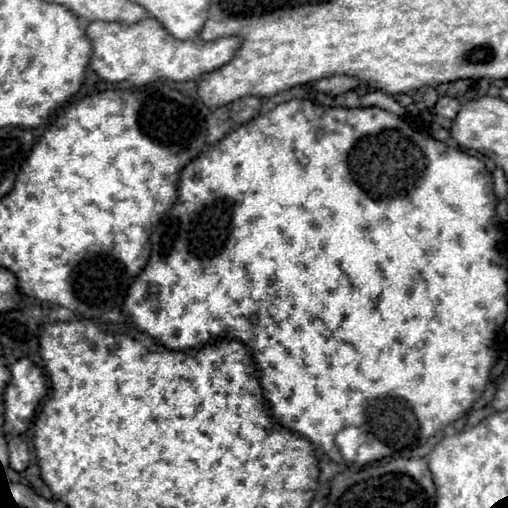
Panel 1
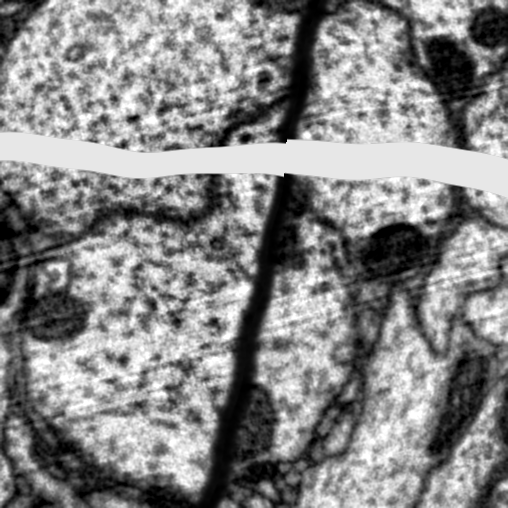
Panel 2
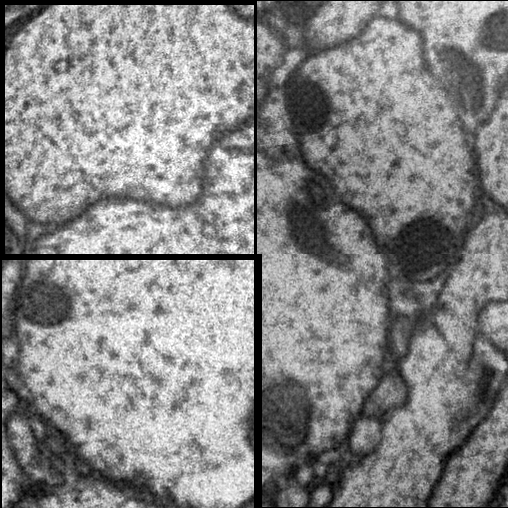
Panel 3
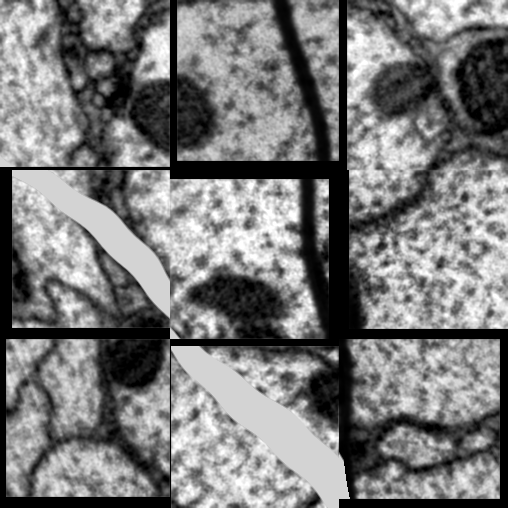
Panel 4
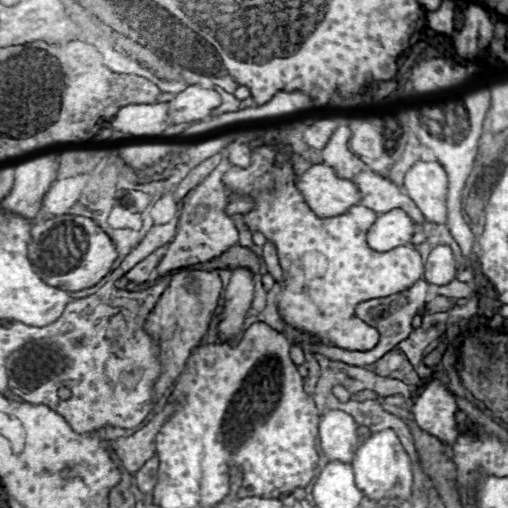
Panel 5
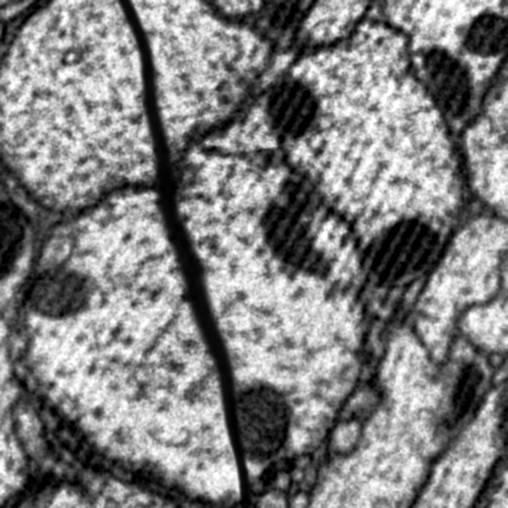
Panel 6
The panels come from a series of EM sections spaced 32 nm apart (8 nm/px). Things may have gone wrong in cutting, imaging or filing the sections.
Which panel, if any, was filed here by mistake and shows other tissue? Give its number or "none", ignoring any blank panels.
5

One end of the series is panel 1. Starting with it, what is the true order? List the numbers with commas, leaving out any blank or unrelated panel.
1, 2, 4, 6, 3

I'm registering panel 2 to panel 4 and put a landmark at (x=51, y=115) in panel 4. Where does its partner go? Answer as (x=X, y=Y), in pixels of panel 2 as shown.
(x=330, y=503)

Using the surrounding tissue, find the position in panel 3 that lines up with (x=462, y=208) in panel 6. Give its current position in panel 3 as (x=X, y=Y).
(x=474, y=205)

